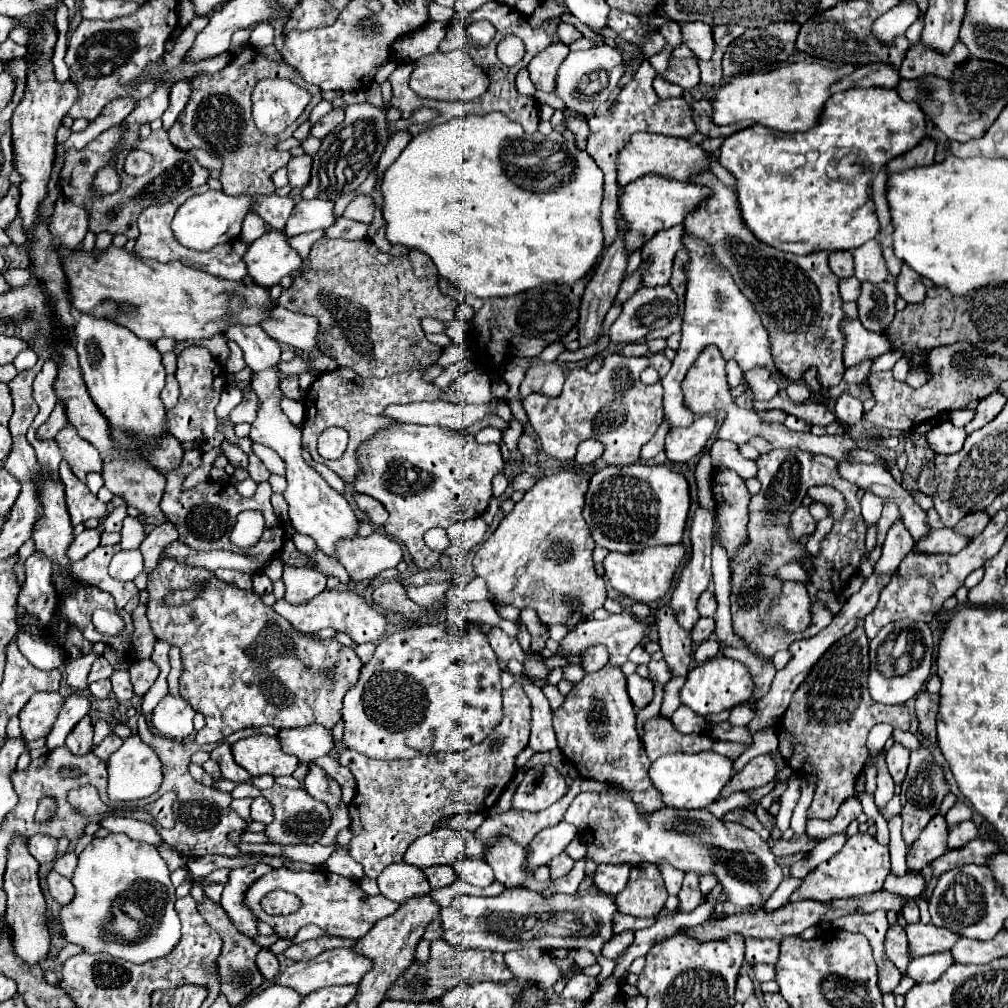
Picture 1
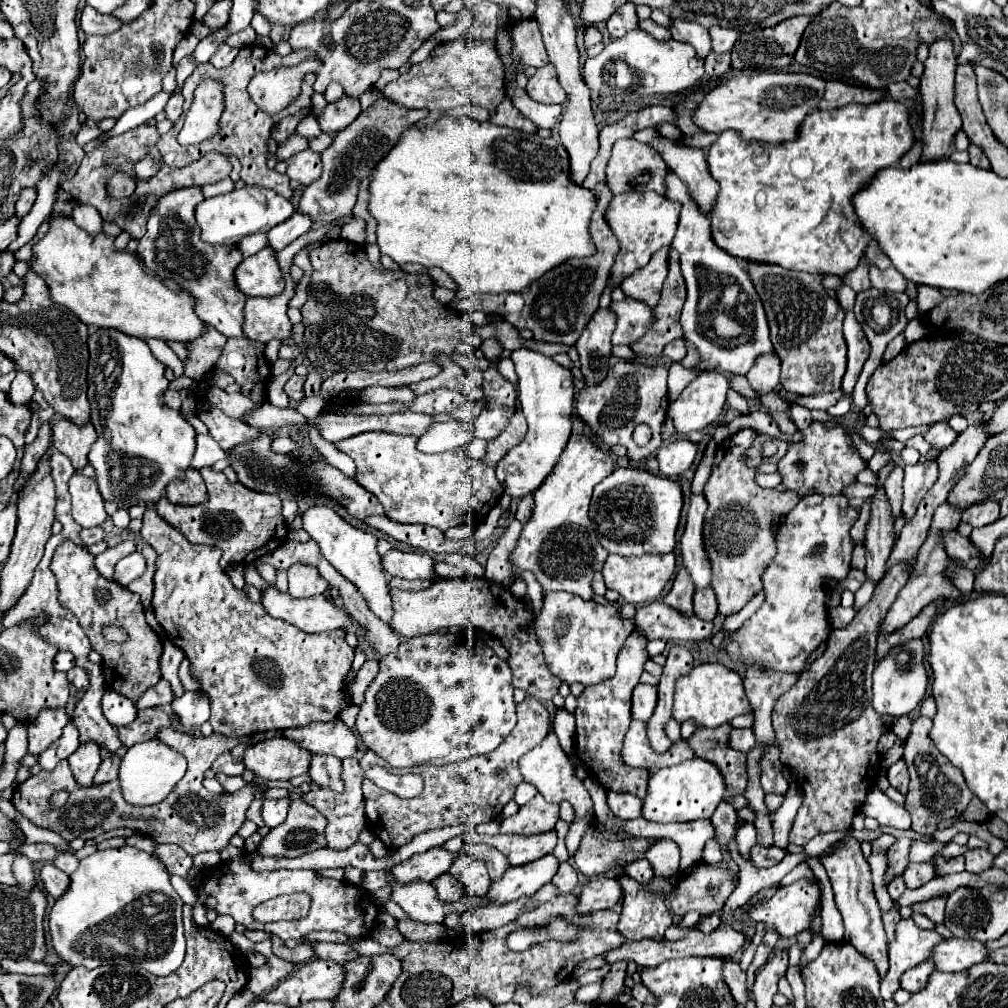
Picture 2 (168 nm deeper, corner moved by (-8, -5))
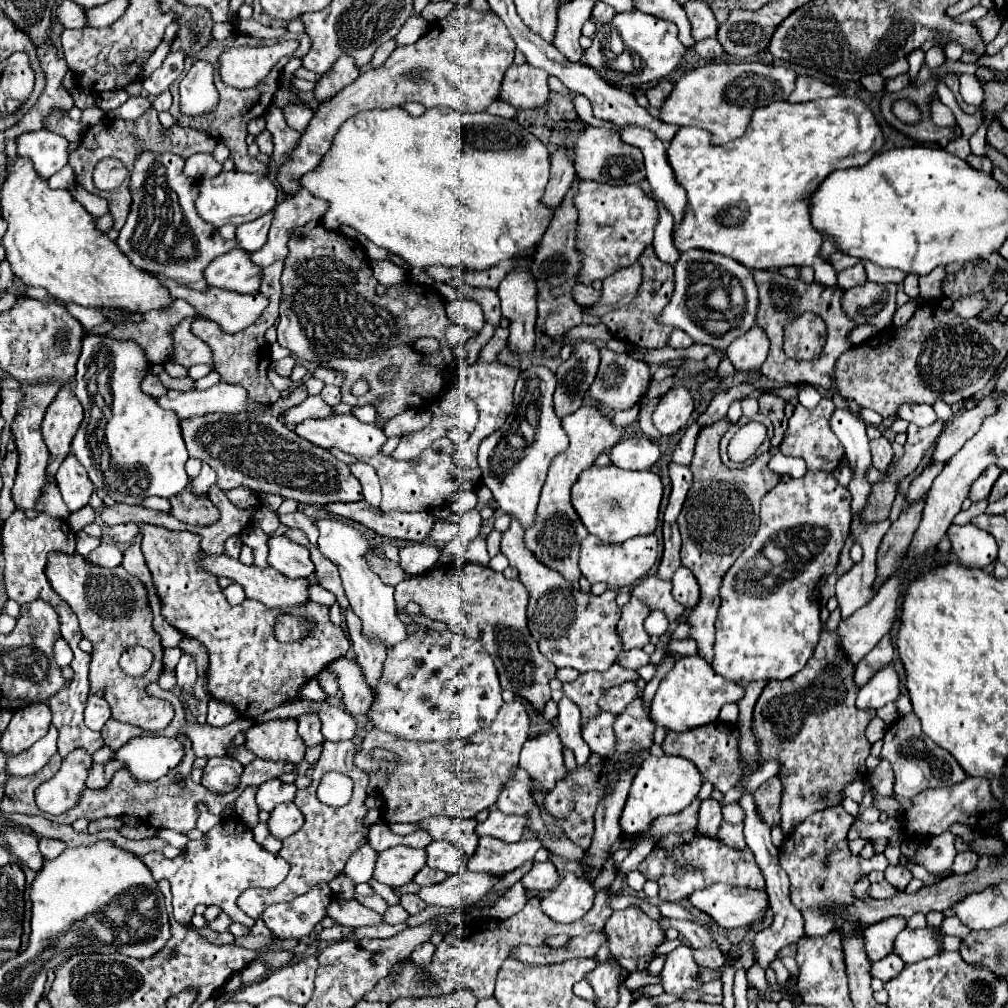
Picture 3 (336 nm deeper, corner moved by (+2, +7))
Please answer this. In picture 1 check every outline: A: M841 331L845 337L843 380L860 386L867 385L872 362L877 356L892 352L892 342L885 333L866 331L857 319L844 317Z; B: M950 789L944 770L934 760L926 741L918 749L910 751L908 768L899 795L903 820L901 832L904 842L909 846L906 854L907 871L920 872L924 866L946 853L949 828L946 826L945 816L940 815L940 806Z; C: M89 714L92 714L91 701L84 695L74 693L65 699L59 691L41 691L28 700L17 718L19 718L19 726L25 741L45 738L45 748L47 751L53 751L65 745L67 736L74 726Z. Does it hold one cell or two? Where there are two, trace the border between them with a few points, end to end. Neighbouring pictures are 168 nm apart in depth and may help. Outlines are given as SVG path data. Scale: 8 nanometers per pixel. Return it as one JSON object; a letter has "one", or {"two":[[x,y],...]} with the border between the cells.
{"A":{"two":[[873,359],[865,358],[845,369]]},"B":{"two":[[939,813],[923,828],[909,847]]},"C":{"two":[[65,699],[55,718],[45,737]]}}

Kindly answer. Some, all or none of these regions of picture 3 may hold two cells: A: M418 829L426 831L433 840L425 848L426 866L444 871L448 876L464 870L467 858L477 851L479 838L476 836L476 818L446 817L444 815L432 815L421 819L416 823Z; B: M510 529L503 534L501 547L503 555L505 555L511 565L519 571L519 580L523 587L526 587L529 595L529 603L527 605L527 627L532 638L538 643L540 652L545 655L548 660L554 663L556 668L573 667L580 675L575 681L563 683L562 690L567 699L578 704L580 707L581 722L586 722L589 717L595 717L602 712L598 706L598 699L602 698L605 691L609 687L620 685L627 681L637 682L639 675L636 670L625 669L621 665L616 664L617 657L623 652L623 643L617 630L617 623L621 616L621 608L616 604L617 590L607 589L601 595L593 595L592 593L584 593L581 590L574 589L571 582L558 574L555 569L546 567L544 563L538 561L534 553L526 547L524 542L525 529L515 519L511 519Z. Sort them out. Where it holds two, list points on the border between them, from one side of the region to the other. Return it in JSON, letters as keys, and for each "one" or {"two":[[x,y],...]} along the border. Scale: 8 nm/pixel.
{"A":{"two":[[433,840],[443,839],[451,842],[467,857]]},"B":{"two":[[615,662],[602,671],[586,670],[580,673]]}}

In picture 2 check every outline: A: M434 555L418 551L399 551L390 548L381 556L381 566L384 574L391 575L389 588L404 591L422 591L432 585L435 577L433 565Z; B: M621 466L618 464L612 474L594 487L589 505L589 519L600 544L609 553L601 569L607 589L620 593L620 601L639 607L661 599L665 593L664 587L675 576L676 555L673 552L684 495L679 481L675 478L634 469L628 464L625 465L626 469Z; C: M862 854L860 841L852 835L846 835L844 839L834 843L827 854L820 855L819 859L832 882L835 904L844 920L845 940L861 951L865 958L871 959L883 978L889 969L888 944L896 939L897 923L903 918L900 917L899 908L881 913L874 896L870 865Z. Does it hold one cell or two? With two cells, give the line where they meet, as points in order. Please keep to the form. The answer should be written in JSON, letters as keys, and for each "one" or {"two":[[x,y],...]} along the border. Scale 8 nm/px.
{"A":{"two":[[392,578],[399,576],[407,579],[420,578],[431,580]]},"B":{"two":[[672,552],[643,555],[609,554]]},"C":{"two":[[882,914],[882,926],[888,942]]}}

